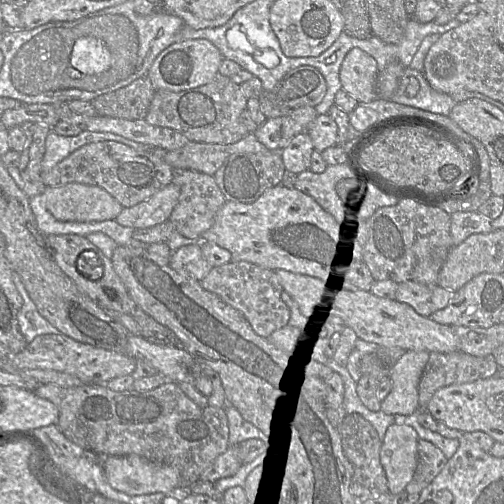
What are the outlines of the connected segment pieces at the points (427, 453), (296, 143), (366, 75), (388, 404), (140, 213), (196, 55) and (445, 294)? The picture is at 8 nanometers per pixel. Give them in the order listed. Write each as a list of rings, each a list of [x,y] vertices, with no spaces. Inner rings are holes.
[[[419,439],[417,450],[418,461],[416,470],[412,480],[405,488],[408,494],[420,494],[441,472],[448,460],[437,446],[427,440]]]
[[[307,131],[297,134],[280,151],[287,173],[298,175],[310,169],[311,156],[314,152],[312,139]]]
[[[353,48],[345,56],[340,68],[342,90],[359,103],[371,102],[378,97],[378,73],[376,60],[363,50]]]
[[[406,351],[390,369],[391,391],[381,402],[381,411],[389,415],[411,415],[419,409],[418,386],[429,360],[427,351]]]
[[[171,182],[148,199],[132,207],[123,207],[116,217],[121,226],[146,229],[170,219],[180,196],[180,188]]]
[[[189,39],[173,43],[154,60],[147,76],[156,90],[183,91],[208,84],[219,74],[223,61],[219,49],[207,39]]]
[[[407,280],[398,284],[395,300],[410,305],[421,316],[430,317],[445,308],[454,296],[454,291],[438,284],[425,285]]]

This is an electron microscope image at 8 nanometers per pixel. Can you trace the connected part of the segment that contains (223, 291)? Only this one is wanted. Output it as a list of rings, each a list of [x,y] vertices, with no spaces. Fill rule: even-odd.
[[[231,261],[216,266],[201,281],[202,287],[216,295],[233,308],[240,311],[250,323],[253,331],[268,338],[274,331],[286,326],[290,310],[281,299],[284,290],[274,270],[247,261]]]

